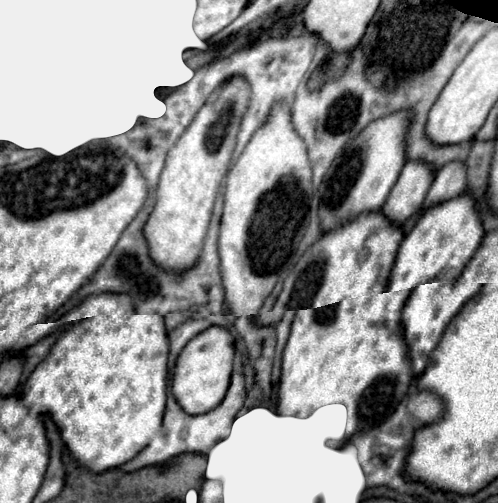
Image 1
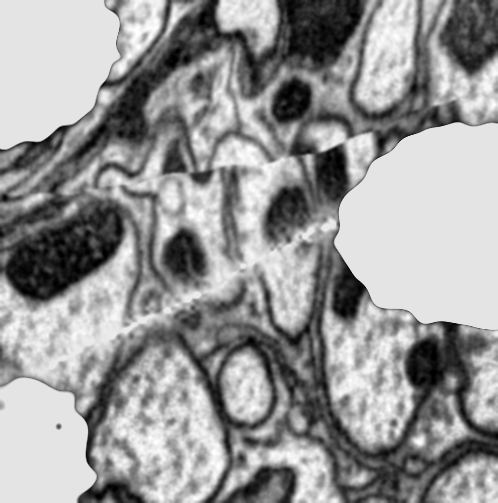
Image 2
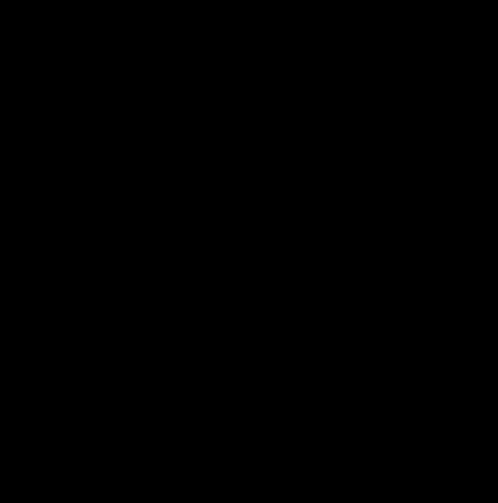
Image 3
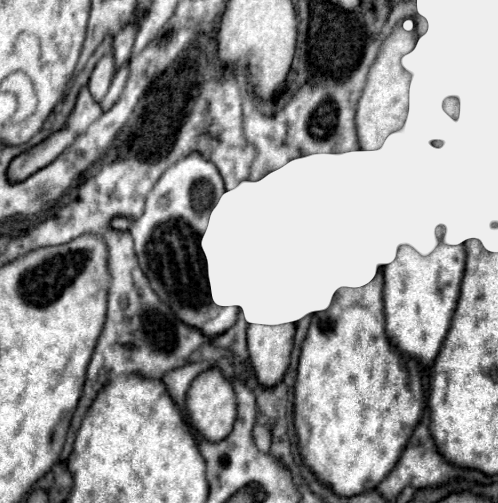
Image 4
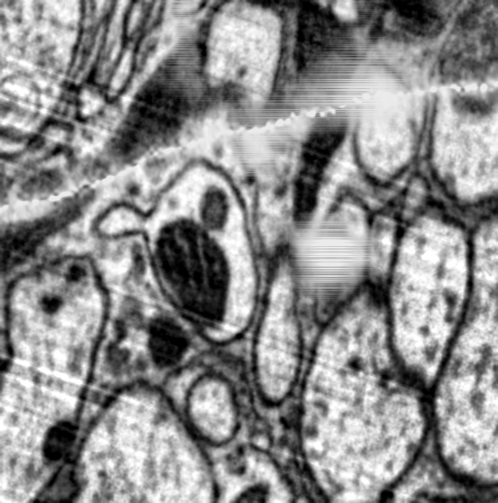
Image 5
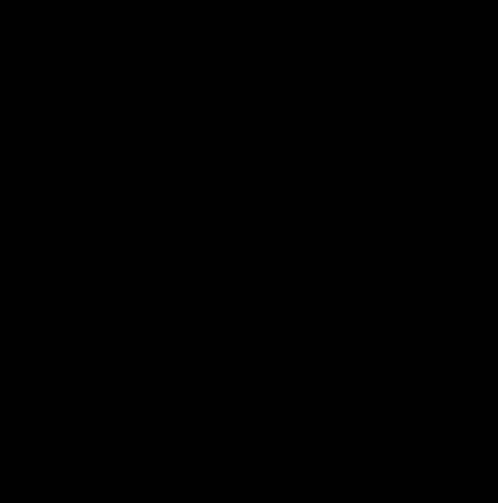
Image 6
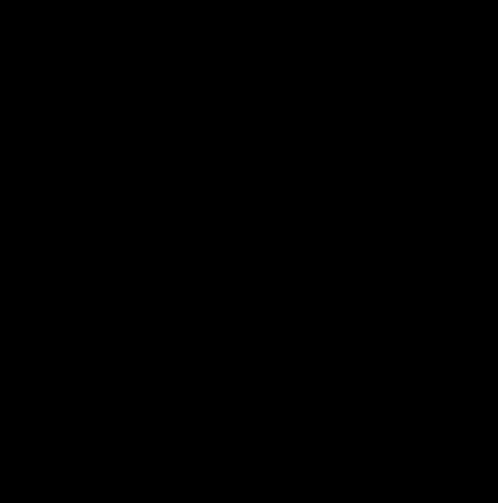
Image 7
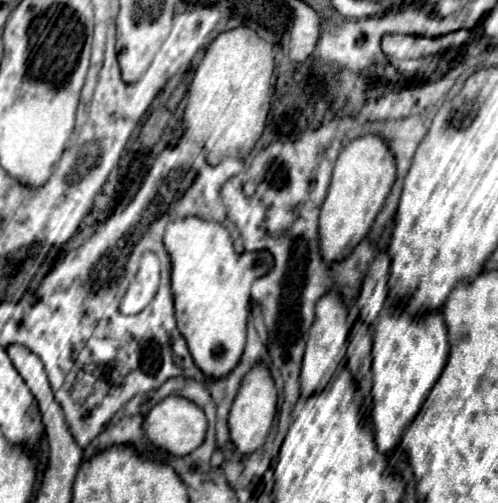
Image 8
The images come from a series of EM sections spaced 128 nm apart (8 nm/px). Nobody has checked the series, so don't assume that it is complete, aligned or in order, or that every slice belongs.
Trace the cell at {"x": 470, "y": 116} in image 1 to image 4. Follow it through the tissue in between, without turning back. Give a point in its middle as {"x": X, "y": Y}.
{"x": 389, "y": 111}

